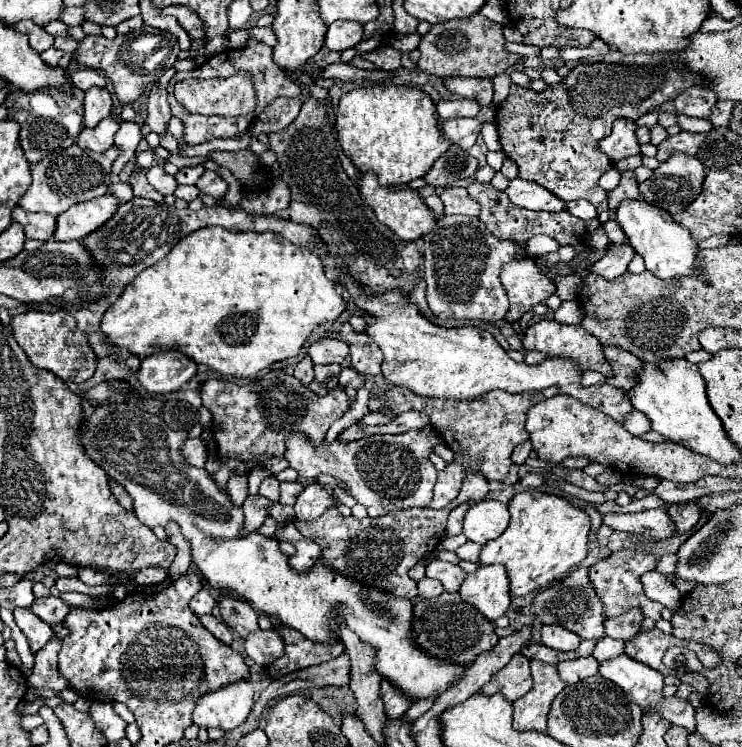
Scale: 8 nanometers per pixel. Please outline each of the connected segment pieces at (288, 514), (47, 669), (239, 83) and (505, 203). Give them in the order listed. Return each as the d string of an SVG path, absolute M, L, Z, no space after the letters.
M279 502L274 503L274 506L270 507L268 514L277 522L285 522L295 516L292 506L282 505Z
M52 638L38 654L34 660L34 668L28 674L28 686L32 688L64 688L66 680L58 674L56 662L58 662L58 652L60 652L62 640Z
M238 70L228 78L214 78L214 80L182 80L174 86L176 100L188 108L190 112L198 114L222 114L222 116L244 116L250 114L256 106L252 74L246 70Z
M472 180L470 186L468 186L468 194L478 200L478 204L482 206L482 212L480 212L480 220L486 224L486 228L500 240L510 240L518 246L526 246L528 240L536 234L548 234L550 238L554 238L560 246L574 246L574 250L578 250L578 254L574 256L574 260L570 262L560 262L552 268L540 268L550 280L554 280L556 276L566 276L566 274L572 274L576 272L576 266L592 266L594 262L598 262L602 258L602 254L606 254L606 250L612 246L608 244L606 248L594 248L588 244L586 236L586 228L584 228L584 222L580 218L574 218L572 214L568 214L566 210L564 212L534 212L534 210L526 210L526 208L518 208L510 202L510 198L506 198L506 194L502 190L496 190L492 184L482 184L478 180Z

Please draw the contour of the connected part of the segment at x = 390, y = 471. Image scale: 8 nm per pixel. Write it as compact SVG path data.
M428 426L424 430L410 430L404 434L376 434L356 442L334 442L318 448L310 446L302 434L286 440L286 460L304 480L314 480L320 474L334 476L344 482L358 504L366 506L368 516L384 516L392 510L428 506L432 502L432 488L436 482L434 464L428 460L432 448L440 444L438 434Z

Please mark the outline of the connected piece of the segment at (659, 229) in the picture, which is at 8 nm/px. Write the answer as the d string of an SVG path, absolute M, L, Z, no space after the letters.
M624 200L616 210L616 220L624 230L628 244L644 258L646 268L654 276L668 280L702 272L702 266L698 264L700 242L694 240L690 232L682 224L678 224L666 210L652 206L644 200Z

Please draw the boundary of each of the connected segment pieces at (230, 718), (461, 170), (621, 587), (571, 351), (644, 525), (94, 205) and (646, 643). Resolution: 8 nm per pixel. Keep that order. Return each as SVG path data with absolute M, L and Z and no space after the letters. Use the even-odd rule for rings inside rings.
M248 682L230 684L226 690L204 694L204 698L196 702L192 722L202 728L234 730L246 720L254 704L252 696L254 688Z
M450 146L448 152L444 152L436 160L436 164L426 172L424 180L430 186L446 188L446 186L454 186L454 180L460 182L474 176L476 170L478 170L476 158L472 158L466 150L458 146Z
M626 548L626 550L620 550L620 552L612 552L606 560L600 560L598 564L594 564L590 568L590 582L592 582L598 598L604 604L604 618L606 620L616 618L616 616L624 614L626 610L634 610L634 608L640 608L644 618L652 618L654 622L660 620L660 612L662 612L664 606L660 606L654 600L648 600L644 596L642 582L640 582L640 574L644 574L652 568L656 568L656 558L652 554L638 552L636 548Z
M540 320L532 326L528 326L522 344L526 350L540 350L546 356L560 356L560 354L570 356L578 362L578 366L582 370L596 370L608 378L614 374L610 362L606 360L606 356L602 352L602 344L598 342L598 338L594 338L592 334L586 334L586 330L582 330L582 326L566 326L566 324L560 324L556 320Z
M664 508L644 510L638 514L622 514L622 512L608 512L602 514L602 522L612 530L622 532L638 532L650 538L668 538L674 532L674 526Z
M104 194L102 198L72 206L70 210L66 210L66 214L60 214L56 218L54 238L80 240L86 234L94 232L98 226L102 226L106 220L110 220L116 208L118 208L118 200L112 194Z
M650 630L650 632L638 632L636 638L628 640L624 646L624 654L630 656L632 660L638 660L642 664L648 664L650 668L670 674L670 670L662 664L662 656L670 646L676 646L678 640L674 640L670 634L664 634L660 630Z

